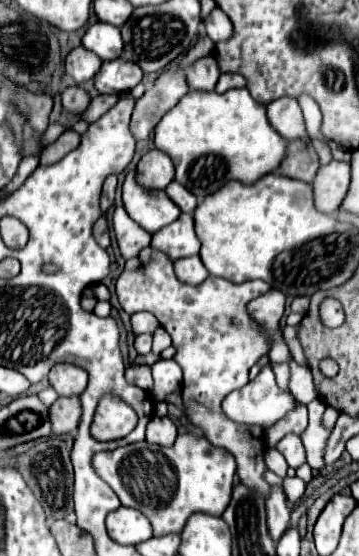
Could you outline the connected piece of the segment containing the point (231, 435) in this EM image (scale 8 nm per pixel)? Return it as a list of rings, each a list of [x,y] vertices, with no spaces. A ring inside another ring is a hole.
[[[153,252],[153,260],[147,266],[139,266],[133,272],[123,272],[117,280],[117,298],[127,314],[147,310],[155,314],[159,324],[169,332],[175,356],[173,360],[183,370],[183,406],[187,420],[201,428],[205,438],[229,450],[237,460],[237,476],[243,484],[259,490],[263,498],[271,492],[265,480],[267,466],[263,462],[265,434],[251,434],[251,426],[235,424],[221,412],[223,398],[249,382],[251,366],[269,354],[267,334],[247,314],[247,302],[265,294],[269,286],[261,280],[245,284],[231,284],[229,280],[209,276],[201,286],[189,286],[177,280],[173,262],[163,252]]]

